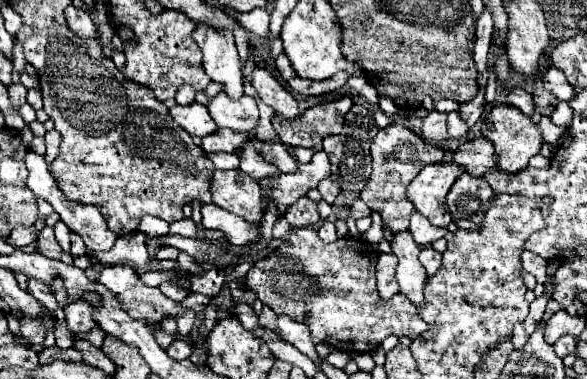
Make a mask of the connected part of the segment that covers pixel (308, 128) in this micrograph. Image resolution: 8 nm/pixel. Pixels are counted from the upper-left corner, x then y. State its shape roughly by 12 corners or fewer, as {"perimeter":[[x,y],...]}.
{"perimeter":[[353,100],[323,102],[295,120],[273,116],[283,144],[321,150]]}

